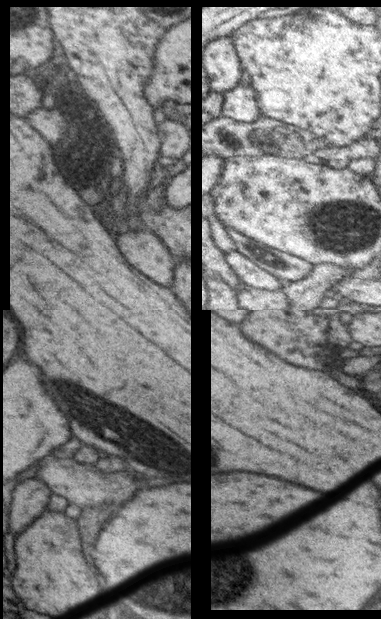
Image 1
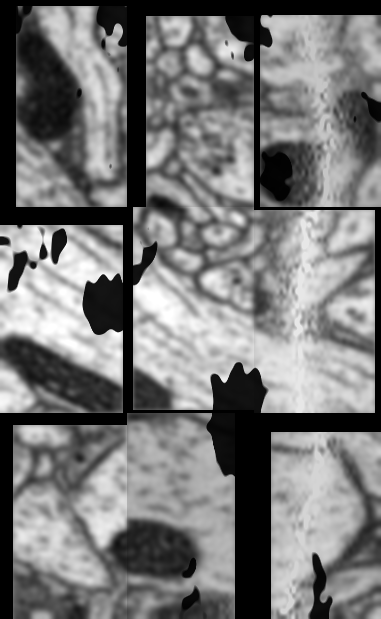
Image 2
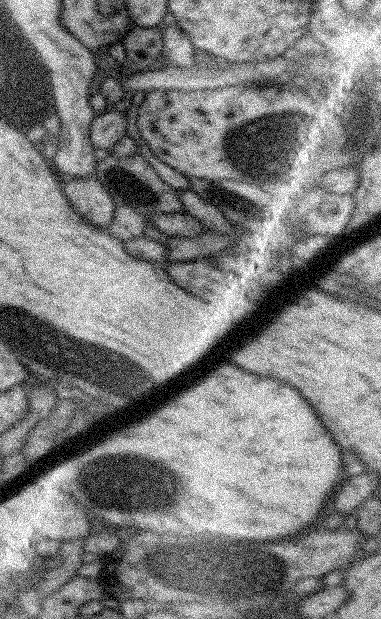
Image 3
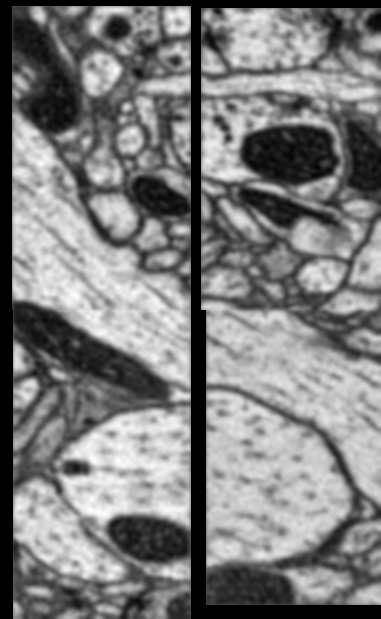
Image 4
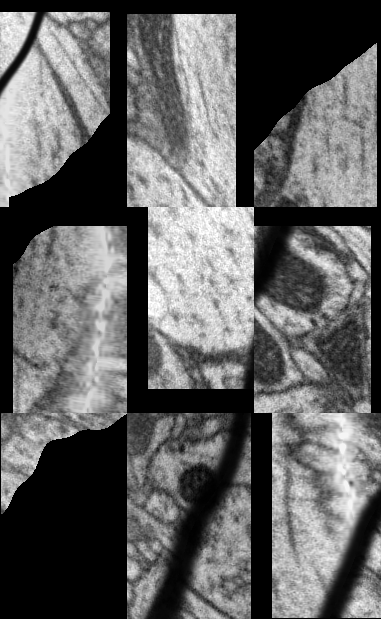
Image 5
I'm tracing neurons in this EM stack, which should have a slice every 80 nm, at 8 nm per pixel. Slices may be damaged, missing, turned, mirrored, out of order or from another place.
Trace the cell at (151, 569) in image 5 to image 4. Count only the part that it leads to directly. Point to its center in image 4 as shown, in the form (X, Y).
(146, 108)

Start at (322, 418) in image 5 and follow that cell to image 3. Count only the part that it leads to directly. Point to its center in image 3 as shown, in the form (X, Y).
(87, 196)

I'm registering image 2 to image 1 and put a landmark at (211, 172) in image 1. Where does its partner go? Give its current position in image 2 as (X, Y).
(176, 126)

